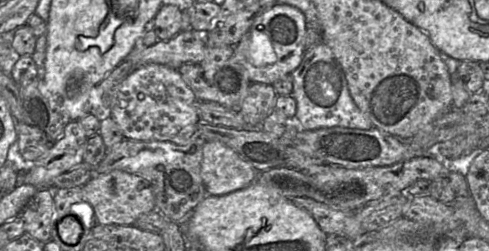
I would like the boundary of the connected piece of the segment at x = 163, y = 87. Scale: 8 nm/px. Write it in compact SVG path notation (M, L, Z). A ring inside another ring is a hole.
M148 64L134 69L112 91L110 115L125 139L186 145L198 137L198 102L176 69Z

